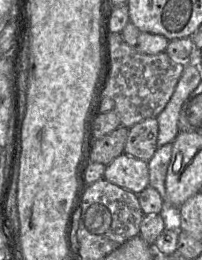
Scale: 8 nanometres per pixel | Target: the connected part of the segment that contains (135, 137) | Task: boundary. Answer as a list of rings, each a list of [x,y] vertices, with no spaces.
[[[157,118],[145,119],[129,129],[124,153],[148,162],[156,152],[159,126]]]

